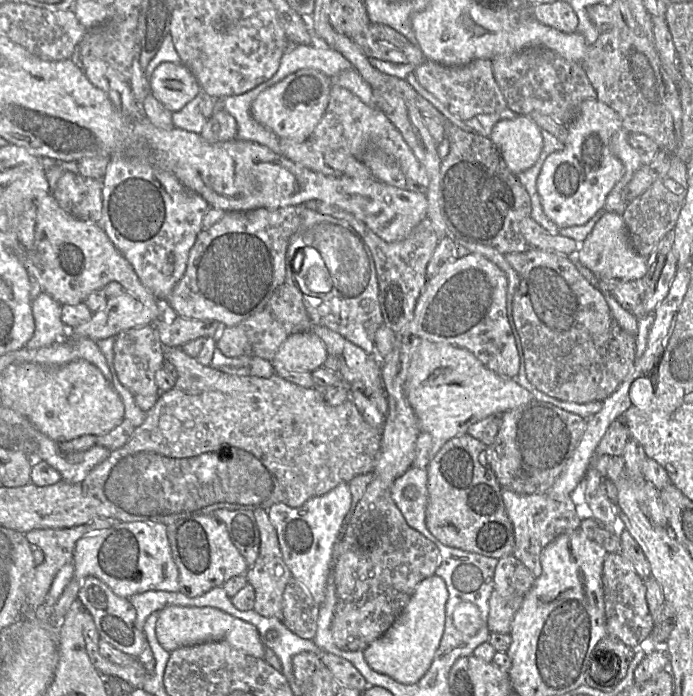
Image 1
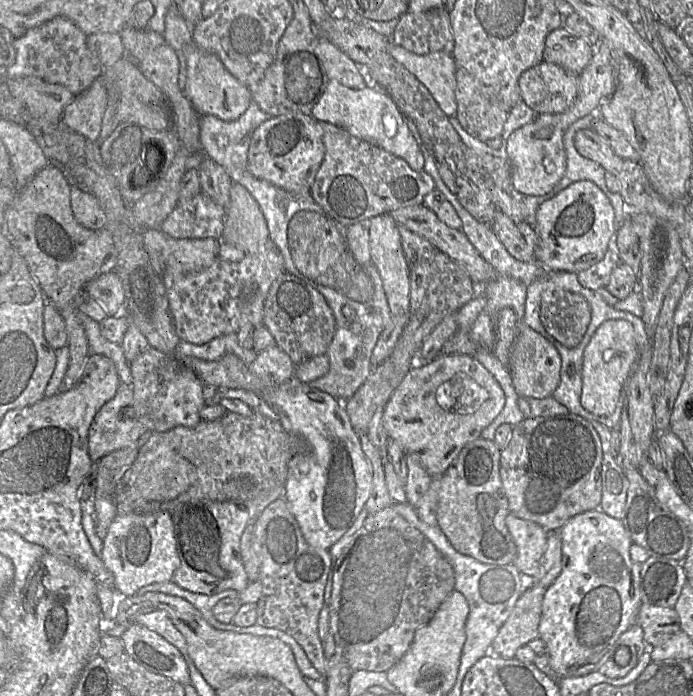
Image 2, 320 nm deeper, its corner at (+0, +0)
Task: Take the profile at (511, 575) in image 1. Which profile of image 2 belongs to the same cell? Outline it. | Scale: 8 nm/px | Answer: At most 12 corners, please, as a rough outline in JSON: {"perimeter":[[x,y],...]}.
{"perimeter":[[529,586],[492,642],[515,658],[538,638],[544,590]]}

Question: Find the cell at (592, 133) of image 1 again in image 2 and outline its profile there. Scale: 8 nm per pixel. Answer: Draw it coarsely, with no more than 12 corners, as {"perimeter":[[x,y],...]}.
{"perimeter":[[572,183],[537,210],[535,260],[579,273],[617,227],[595,183]]}

